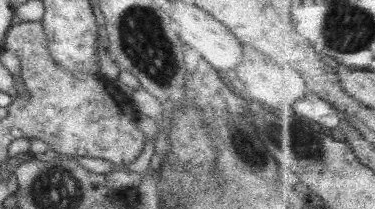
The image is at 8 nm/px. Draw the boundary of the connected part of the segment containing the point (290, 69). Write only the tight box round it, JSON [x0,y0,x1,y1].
[236,44,312,112]

